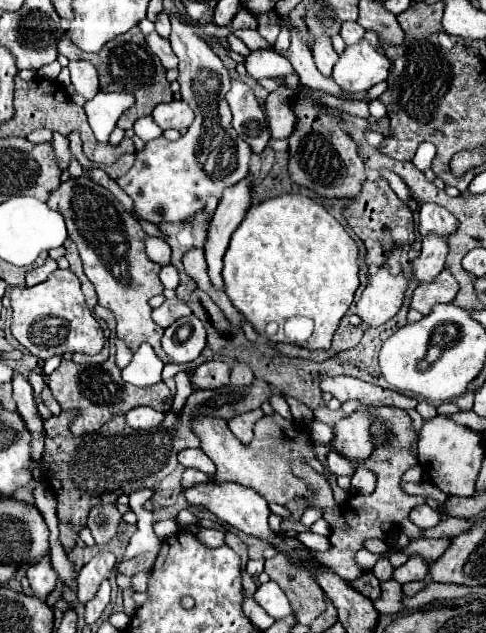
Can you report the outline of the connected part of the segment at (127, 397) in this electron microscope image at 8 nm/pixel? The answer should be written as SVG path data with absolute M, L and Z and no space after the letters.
M97 305L95 315L99 319L106 321L111 332L109 337L109 359L103 365L77 365L73 361L63 359L59 369L55 369L55 373L51 373L51 377L49 377L49 389L51 389L53 397L55 397L55 401L61 405L61 409L77 413L73 417L71 425L69 425L73 435L77 435L77 437L89 435L93 431L99 431L113 415L127 413L127 411L131 411L135 407L153 407L153 409L157 409L161 413L167 413L171 409L171 405L173 405L171 391L163 381L155 383L153 387L133 387L131 383L125 383L121 379L121 369L117 367L115 357L113 357L113 353L116 350L114 343L116 337L114 314L111 311L107 311L105 307Z

